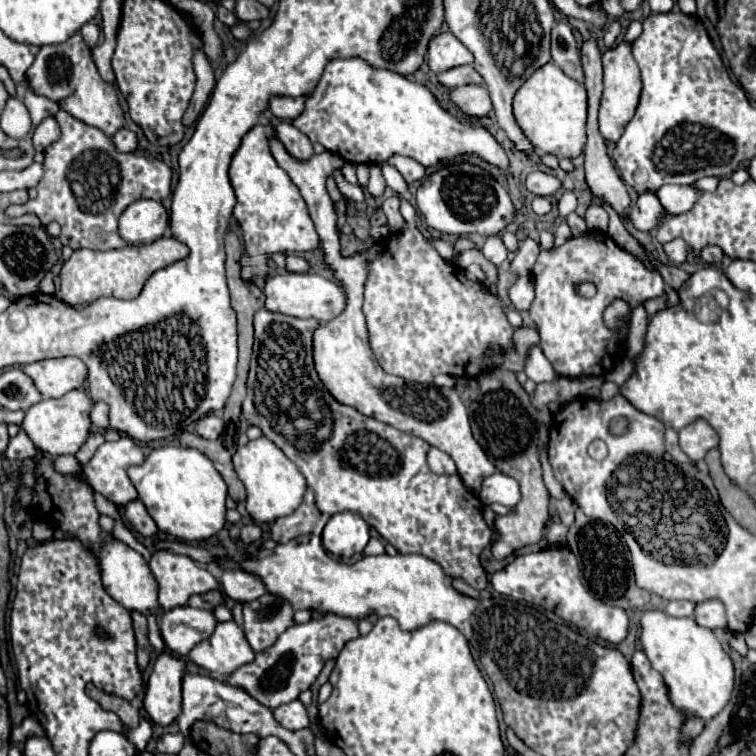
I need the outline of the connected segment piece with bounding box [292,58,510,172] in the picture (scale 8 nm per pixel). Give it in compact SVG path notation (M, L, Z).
M360 58L332 60L326 66L316 90L308 96L306 116L298 116L292 124L300 132L304 132L312 142L320 142L326 150L342 156L346 162L352 162L352 164L364 164L364 162L366 164L384 164L390 156L400 154L400 156L408 156L416 162L420 162L424 168L432 168L432 166L440 166L440 164L458 160L462 156L476 156L476 158L488 162L490 166L498 168L500 172L510 170L508 154L486 128L482 128L482 126L474 128L474 126L462 124L458 118L450 116L438 104L438 100L426 86L412 82L396 72L376 70Z

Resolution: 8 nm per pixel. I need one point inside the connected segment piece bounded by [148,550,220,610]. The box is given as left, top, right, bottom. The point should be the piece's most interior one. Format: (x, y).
(179, 577)

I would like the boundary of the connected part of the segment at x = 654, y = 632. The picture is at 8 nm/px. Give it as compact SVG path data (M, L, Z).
M660 608L644 610L640 616L640 644L654 670L664 676L670 700L676 708L712 720L730 700L734 688L734 666L710 628L698 626L692 618L668 616Z

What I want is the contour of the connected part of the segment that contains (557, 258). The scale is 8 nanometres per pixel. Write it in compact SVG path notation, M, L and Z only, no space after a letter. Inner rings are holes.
M586 232L580 238L570 238L562 248L558 250L542 250L534 268L532 268L532 278L536 286L536 298L530 306L530 318L534 320L538 332L540 332L540 348L544 356L550 360L554 370L562 376L604 376L614 368L620 342L622 342L622 352L624 352L624 336L628 334L630 322L626 322L622 328L612 330L604 324L604 310L616 300L622 298L628 302L630 312L644 304L648 298L656 298L664 294L664 280L658 270L648 268L640 258L634 254L622 250L608 234L604 232ZM578 282L592 282L596 284L598 292L594 298L582 298L576 294L576 284Z

